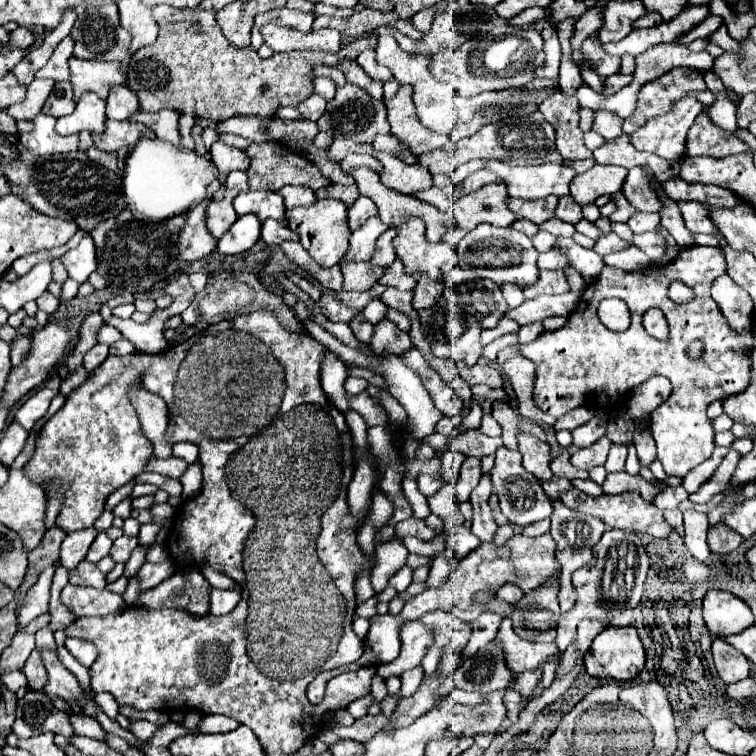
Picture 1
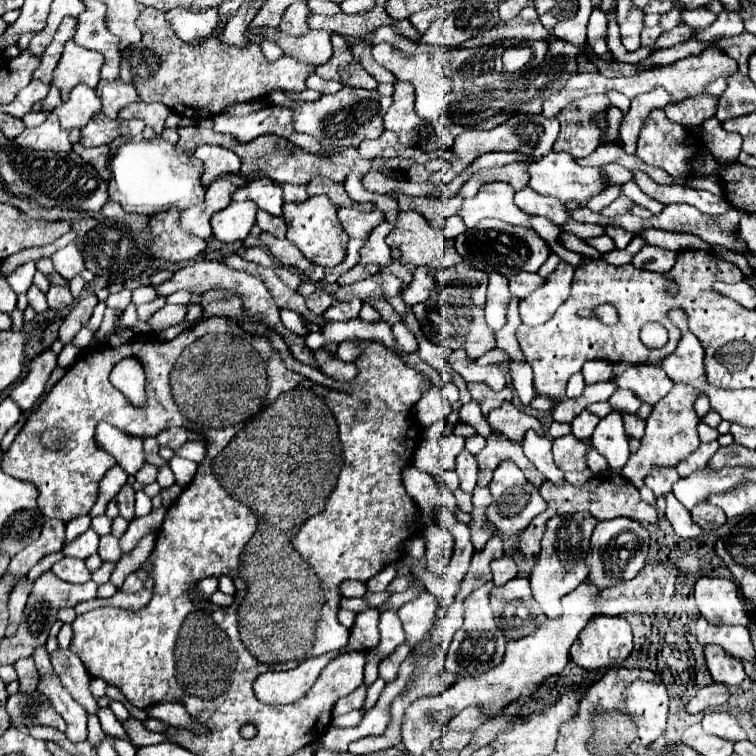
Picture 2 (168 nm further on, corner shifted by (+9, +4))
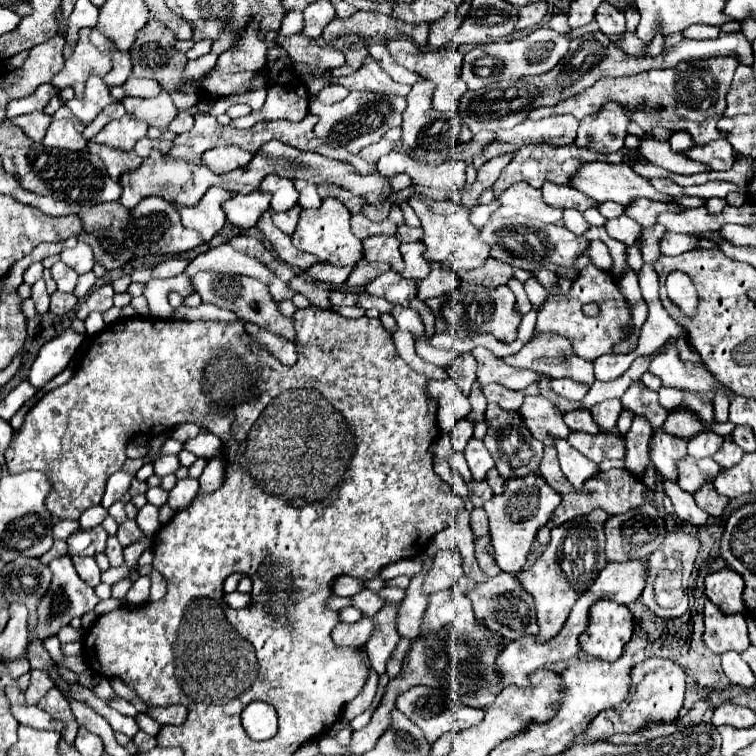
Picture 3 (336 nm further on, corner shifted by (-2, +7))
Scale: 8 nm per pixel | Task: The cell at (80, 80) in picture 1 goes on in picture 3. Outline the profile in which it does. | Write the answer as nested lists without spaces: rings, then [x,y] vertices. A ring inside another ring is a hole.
[[[81,29],[73,55],[65,61],[65,67],[51,79],[51,83],[57,89],[71,87],[75,91],[75,97],[81,99],[87,77],[91,75],[105,77],[109,71],[111,71],[111,57],[99,51],[89,41],[89,29]]]

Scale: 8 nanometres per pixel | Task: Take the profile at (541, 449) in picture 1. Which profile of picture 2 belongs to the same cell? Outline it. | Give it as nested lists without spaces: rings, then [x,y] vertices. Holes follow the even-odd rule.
[[[528,430],[522,448],[528,460],[546,476],[546,480],[556,486],[564,484],[564,472],[552,460],[552,440],[548,440],[546,436],[538,436],[534,430]]]

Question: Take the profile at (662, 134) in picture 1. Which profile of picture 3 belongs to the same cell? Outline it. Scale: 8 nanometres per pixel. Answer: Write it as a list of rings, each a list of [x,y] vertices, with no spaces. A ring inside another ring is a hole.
[[[717,139],[707,145],[693,145],[691,151],[683,153],[691,161],[709,165],[713,171],[729,171],[733,167],[733,147],[727,139]]]

